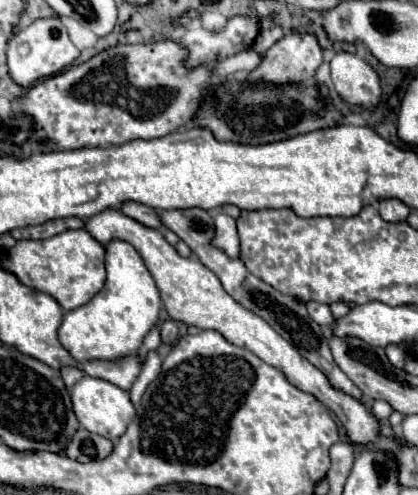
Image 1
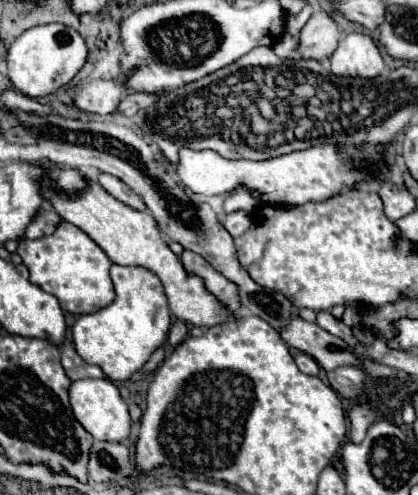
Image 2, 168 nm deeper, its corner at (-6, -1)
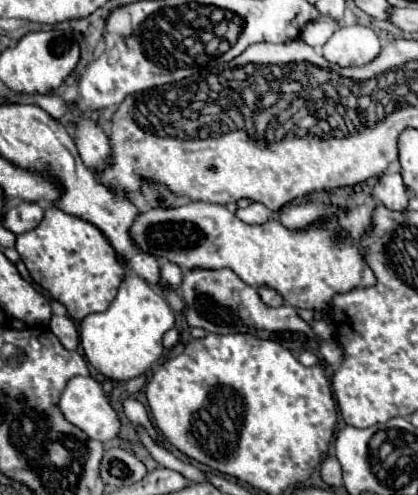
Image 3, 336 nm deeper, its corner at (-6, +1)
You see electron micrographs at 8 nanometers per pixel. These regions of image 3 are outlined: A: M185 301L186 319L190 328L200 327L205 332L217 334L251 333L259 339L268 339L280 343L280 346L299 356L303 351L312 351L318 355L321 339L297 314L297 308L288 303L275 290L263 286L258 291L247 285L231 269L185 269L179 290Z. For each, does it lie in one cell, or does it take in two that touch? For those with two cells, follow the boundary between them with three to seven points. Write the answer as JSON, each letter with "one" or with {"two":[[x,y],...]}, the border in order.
{"A":{"two":[[259,291],[260,299],[264,304],[274,307],[284,303]]}}

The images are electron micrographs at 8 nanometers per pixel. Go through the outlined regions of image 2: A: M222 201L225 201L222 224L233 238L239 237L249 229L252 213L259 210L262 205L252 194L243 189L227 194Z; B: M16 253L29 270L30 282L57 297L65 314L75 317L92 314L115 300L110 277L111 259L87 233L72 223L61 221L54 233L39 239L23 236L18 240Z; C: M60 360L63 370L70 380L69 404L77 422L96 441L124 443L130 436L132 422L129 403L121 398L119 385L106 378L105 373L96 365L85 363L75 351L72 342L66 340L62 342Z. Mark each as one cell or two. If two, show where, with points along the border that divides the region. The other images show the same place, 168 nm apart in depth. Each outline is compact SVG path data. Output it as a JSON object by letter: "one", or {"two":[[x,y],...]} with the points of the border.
{"A":{"two":[[251,214],[239,209],[223,215]]},"B":"one","C":{"two":[[105,378],[87,377],[70,382]]}}

